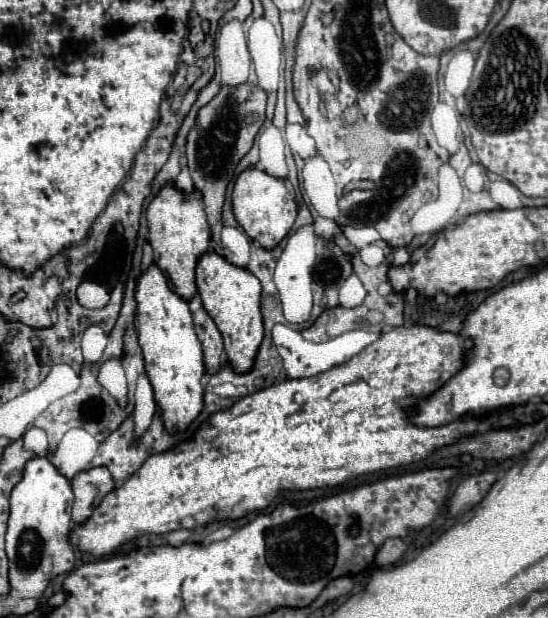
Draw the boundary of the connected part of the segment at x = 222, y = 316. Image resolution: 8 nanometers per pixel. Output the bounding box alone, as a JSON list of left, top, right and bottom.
[195,252,263,372]

